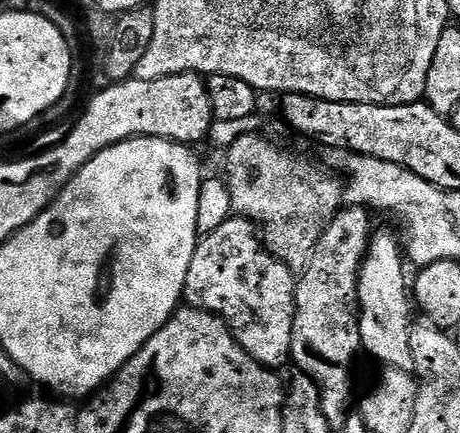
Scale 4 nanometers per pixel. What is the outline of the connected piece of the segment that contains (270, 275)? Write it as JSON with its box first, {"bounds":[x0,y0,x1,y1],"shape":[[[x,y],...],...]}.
{"bounds":[182,217,296,369],"shape":[[[231,217],[220,225],[220,229],[212,229],[212,233],[199,238],[196,249],[192,253],[192,265],[188,265],[188,277],[182,290],[185,306],[195,307],[219,317],[230,326],[230,331],[244,349],[262,367],[279,369],[286,362],[291,362],[292,337],[294,336],[294,314],[296,313],[296,297],[294,289],[296,275],[280,260],[266,249],[261,234],[249,219]]]}

